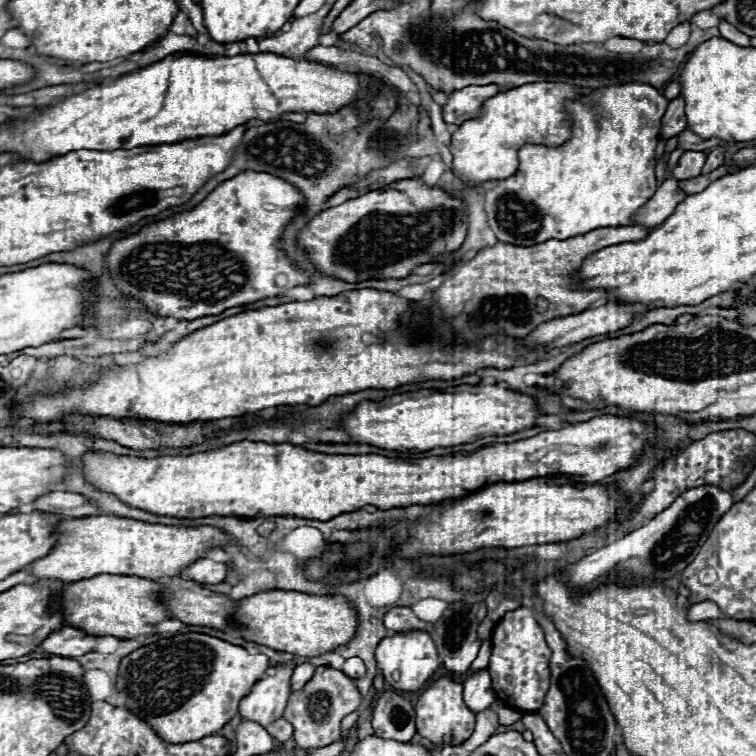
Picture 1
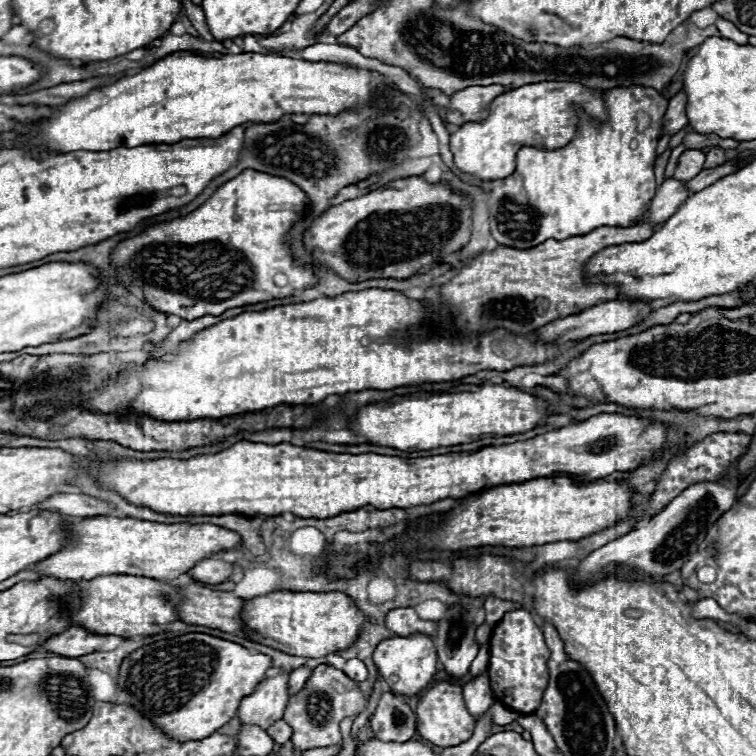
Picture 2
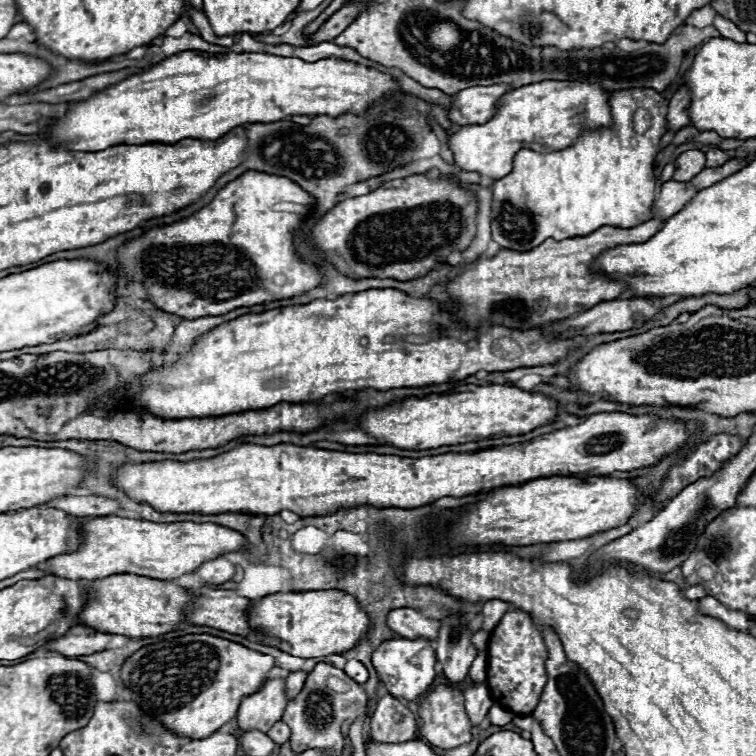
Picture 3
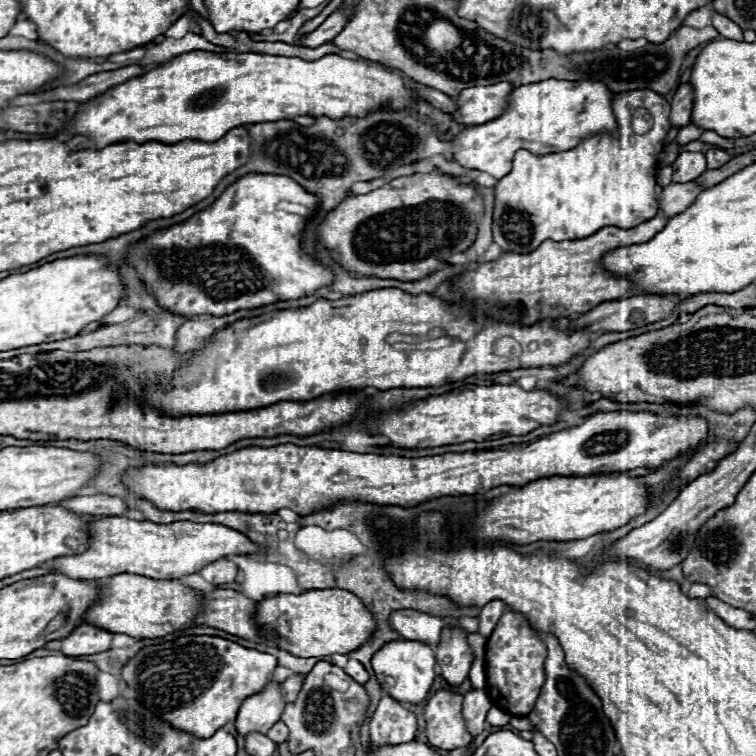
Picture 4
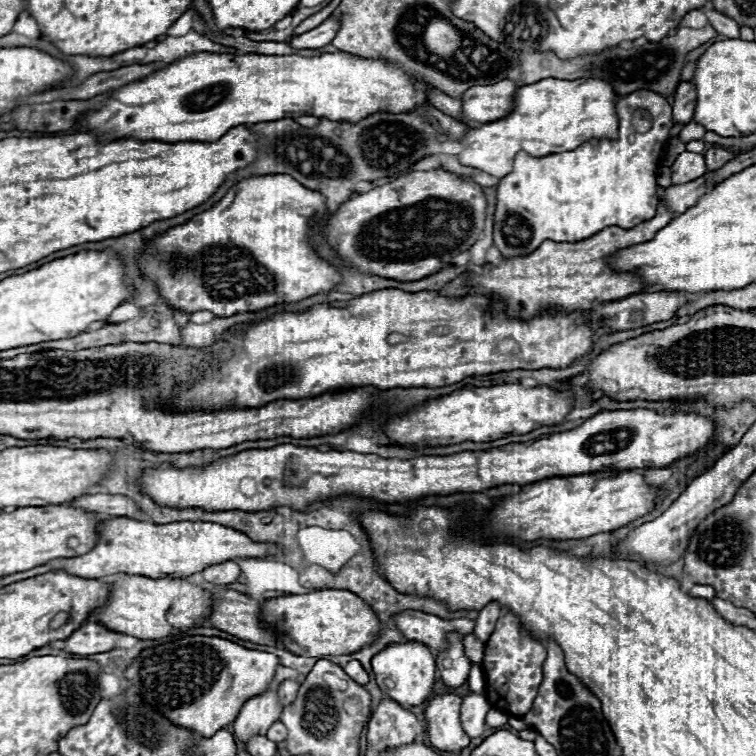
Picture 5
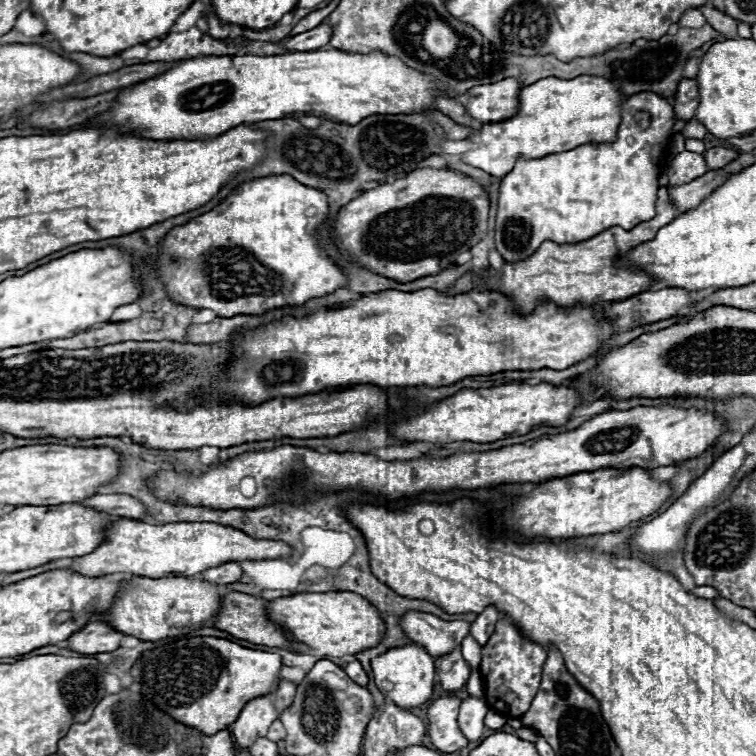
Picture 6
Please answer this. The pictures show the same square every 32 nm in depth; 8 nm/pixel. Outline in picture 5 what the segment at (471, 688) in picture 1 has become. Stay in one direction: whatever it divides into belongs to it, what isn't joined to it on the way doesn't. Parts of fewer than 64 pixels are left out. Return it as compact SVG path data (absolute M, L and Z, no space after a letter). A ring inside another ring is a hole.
M468 694L464 696L462 708L460 708L460 720L464 726L464 732L470 738L478 738L484 732L484 718L490 710L490 702L486 700L484 694Z

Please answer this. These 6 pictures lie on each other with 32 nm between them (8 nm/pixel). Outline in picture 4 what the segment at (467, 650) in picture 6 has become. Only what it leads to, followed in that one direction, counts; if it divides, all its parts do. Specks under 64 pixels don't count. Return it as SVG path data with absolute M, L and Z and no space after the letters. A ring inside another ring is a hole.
M470 634L470 636L468 636L468 644L470 644L472 652L474 652L474 658L484 656L484 648L486 648L486 638L484 638L484 636Z

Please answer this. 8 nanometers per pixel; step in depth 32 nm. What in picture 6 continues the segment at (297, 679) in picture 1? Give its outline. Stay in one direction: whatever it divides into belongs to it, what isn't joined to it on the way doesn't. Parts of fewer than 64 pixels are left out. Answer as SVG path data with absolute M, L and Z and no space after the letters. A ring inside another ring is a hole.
M282 680L278 690L276 690L276 708L278 708L278 712L288 708L292 704L294 696L296 696L296 684L288 682L288 680Z

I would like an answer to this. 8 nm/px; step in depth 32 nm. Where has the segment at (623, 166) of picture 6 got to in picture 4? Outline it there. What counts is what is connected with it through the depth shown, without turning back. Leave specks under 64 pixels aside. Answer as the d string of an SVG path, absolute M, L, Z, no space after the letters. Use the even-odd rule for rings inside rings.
M616 92L612 98L612 110L616 116L616 136L614 134L594 134L584 138L576 148L570 148L566 152L552 152L552 154L544 154L544 156L536 156L528 150L518 150L516 158L514 158L514 168L508 176L500 178L494 186L494 224L492 224L492 232L494 232L494 242L504 250L504 252L516 252L516 254L526 254L532 252L534 248L538 248L542 244L542 240L576 240L582 236L590 236L594 232L598 232L598 228L604 226L618 226L618 228L634 228L650 218L656 216L656 158L662 150L662 140L666 136L666 132L670 130L670 122L668 122L668 114L670 114L670 104L658 96L656 92Z

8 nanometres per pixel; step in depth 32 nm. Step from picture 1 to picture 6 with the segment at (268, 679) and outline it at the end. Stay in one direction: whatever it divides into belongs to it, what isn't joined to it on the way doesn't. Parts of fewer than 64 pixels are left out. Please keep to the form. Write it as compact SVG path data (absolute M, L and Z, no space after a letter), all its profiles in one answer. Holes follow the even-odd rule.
M264 694L264 696L258 696L254 700L250 700L238 720L232 724L232 736L234 736L234 742L240 746L240 748L248 748L256 738L260 736L266 736L270 724L274 720L278 720L278 710L274 708L274 694Z

